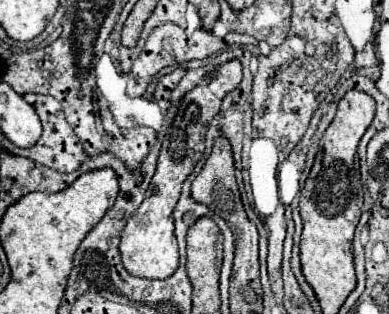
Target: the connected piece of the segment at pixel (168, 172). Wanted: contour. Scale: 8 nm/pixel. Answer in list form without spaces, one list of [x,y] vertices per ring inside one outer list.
[[[228,60],[220,64],[216,70],[204,76],[200,84],[196,84],[190,92],[184,94],[180,100],[180,108],[176,114],[176,120],[172,124],[172,134],[168,134],[162,142],[162,150],[158,156],[158,168],[154,172],[154,188],[152,194],[144,198],[140,208],[132,214],[132,218],[126,222],[120,238],[120,254],[122,264],[132,276],[140,278],[170,278],[174,270],[178,268],[178,242],[174,236],[174,220],[172,212],[178,202],[178,194],[182,190],[182,182],[186,176],[194,170],[196,162],[204,154],[204,132],[206,124],[218,114],[222,98],[232,92],[242,80],[242,64],[240,60]]]

